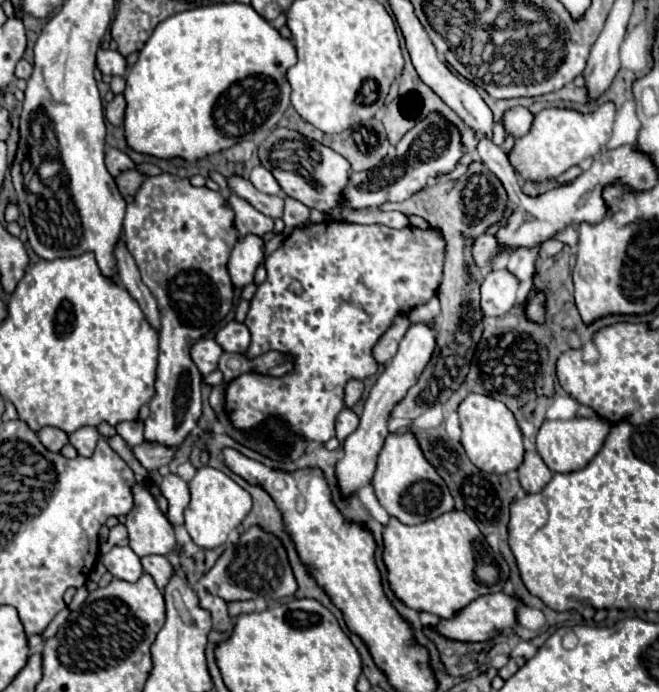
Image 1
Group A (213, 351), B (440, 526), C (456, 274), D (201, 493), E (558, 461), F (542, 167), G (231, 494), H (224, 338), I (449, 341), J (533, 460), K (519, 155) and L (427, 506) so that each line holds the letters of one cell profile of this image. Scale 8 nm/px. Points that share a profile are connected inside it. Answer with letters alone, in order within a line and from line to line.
A
B
C I
D G
E
F K
H
J
L

